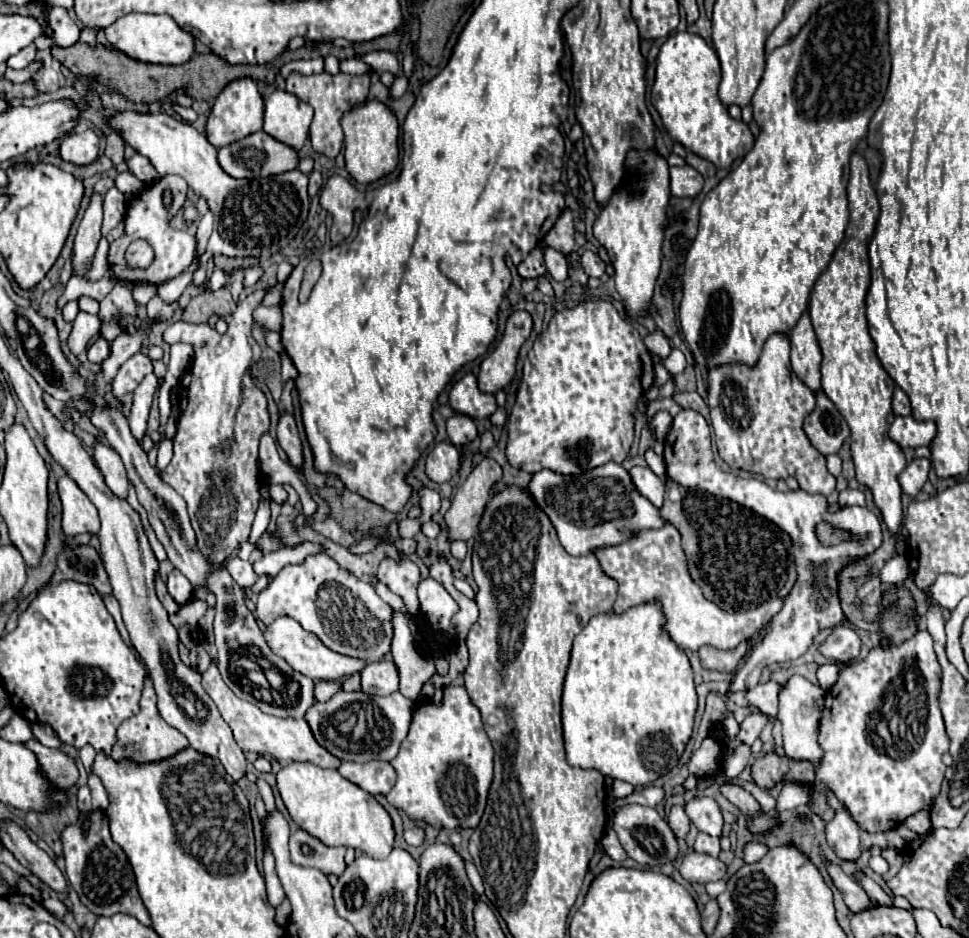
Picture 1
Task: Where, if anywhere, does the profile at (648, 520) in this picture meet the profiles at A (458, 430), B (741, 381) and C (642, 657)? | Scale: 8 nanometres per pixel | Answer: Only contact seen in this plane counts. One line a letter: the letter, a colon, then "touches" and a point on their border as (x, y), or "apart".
A: apart
B: apart
C: apart

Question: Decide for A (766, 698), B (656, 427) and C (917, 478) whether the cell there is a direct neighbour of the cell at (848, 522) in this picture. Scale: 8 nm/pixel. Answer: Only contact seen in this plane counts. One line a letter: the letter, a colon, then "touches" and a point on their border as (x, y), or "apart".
A: touches (752, 688)
B: touches (668, 429)
C: apart

